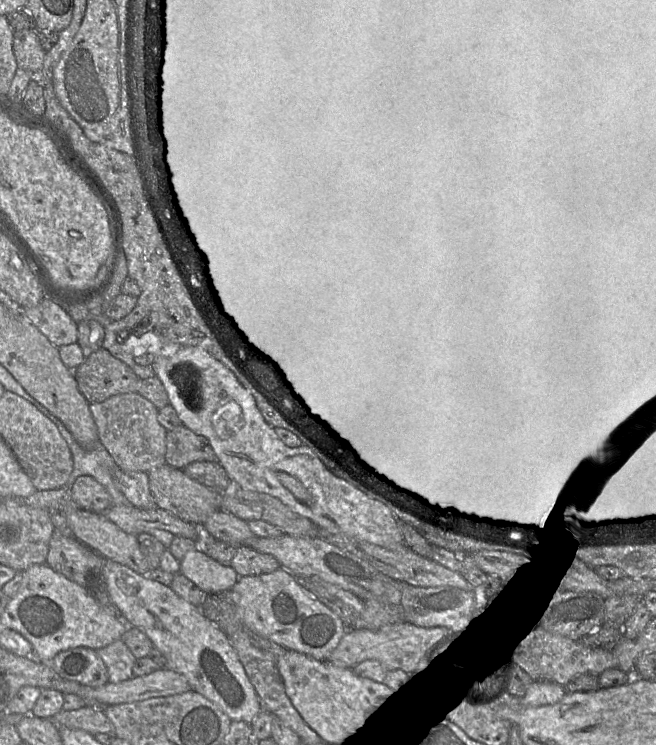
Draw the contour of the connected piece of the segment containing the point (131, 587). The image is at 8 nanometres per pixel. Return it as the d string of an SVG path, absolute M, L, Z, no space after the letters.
M105 559L104 578L112 604L118 609L128 627L142 630L166 659L163 668L183 675L191 691L197 692L219 707L232 721L251 724L263 710L263 705L240 662L229 637L213 622L207 619L200 609L178 596L170 586L165 586L147 576L142 576L115 561Z

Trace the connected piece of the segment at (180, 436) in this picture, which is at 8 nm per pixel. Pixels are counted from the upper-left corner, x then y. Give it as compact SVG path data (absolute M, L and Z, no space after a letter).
M181 425L166 436L166 464L183 469L197 461L218 461L208 440Z

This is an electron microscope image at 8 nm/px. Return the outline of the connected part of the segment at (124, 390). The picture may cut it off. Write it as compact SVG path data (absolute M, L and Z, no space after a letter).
M103 348L86 356L73 373L79 391L89 404L101 403L119 394L137 393L142 381Z

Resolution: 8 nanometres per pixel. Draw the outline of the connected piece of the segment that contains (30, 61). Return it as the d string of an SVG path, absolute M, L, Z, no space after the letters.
M34 29L14 32L13 50L17 66L38 74L43 67L46 51Z

